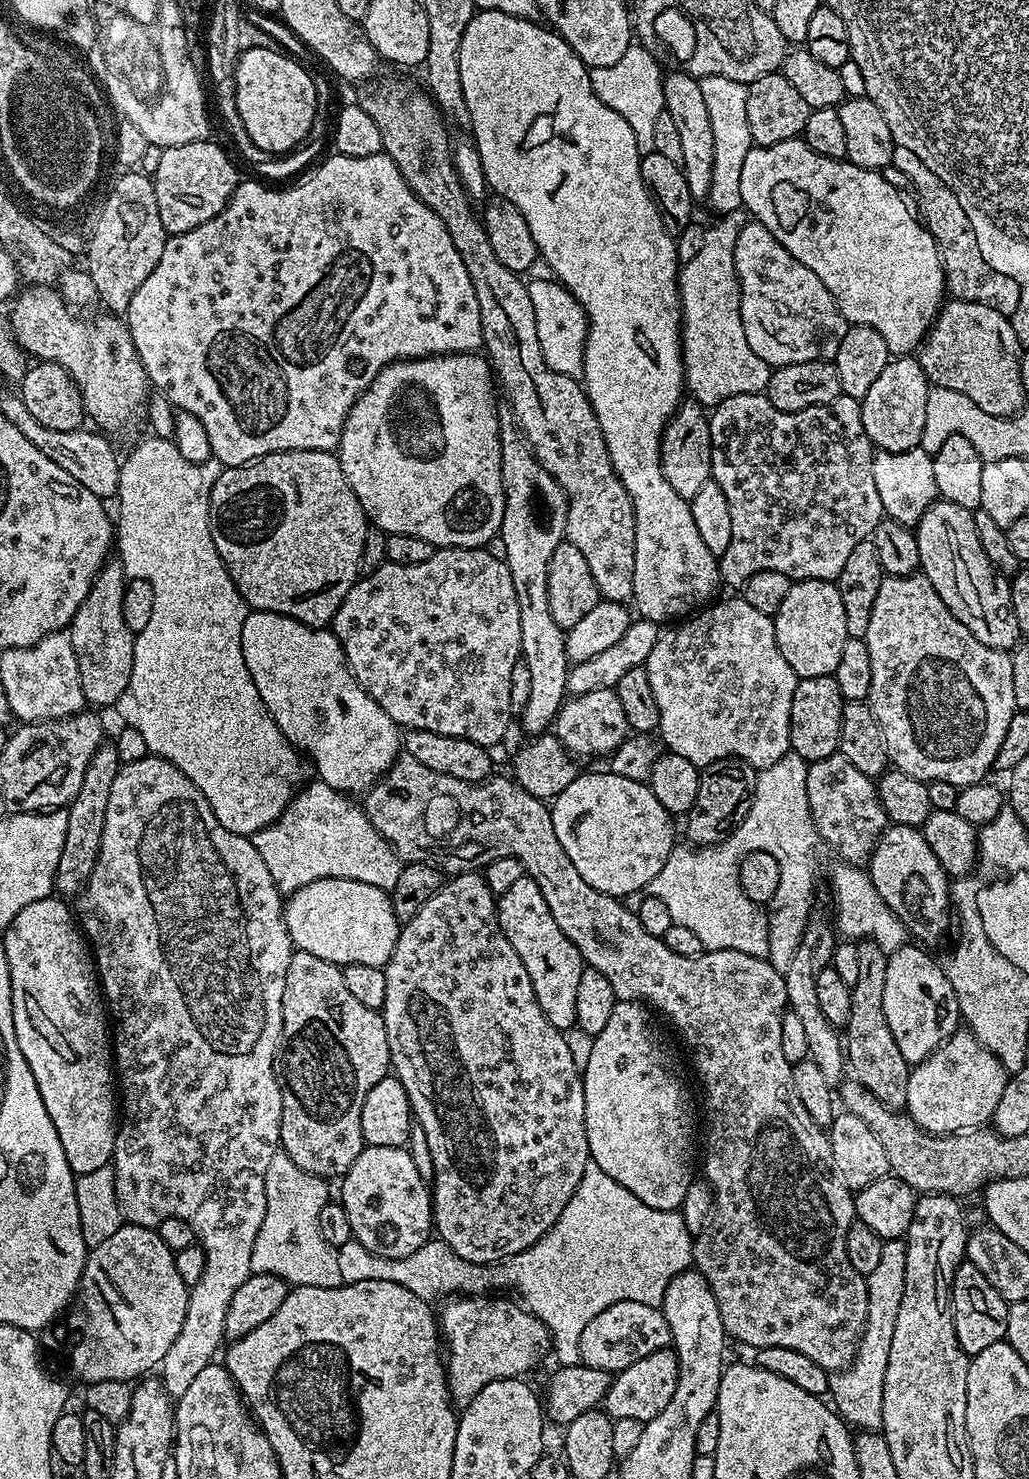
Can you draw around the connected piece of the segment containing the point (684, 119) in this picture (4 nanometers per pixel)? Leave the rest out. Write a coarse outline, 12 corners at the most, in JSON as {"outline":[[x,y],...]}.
{"outline":[[664,77],[693,201],[712,188],[714,130],[699,79]]}

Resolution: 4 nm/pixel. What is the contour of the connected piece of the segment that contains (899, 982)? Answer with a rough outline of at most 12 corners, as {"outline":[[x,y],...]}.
{"outline":[[905,942],[882,997],[909,1066],[962,1024],[943,963]]}

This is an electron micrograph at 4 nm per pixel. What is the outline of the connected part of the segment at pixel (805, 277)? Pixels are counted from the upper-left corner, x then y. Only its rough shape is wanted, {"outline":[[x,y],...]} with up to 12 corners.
{"outline":[[766,226],[734,266],[750,350],[835,361],[850,325]]}

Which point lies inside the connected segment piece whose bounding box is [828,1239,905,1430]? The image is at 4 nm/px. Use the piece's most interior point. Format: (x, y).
(857, 1390)

